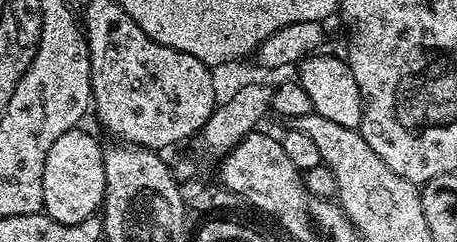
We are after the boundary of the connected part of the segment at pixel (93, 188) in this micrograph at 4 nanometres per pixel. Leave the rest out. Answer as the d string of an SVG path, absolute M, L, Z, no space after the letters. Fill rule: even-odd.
M79 126L68 130L68 134L60 134L60 138L56 138L56 142L52 142L52 150L48 150L48 158L44 158L44 202L42 203L45 215L52 217L56 222L61 224L75 224L76 222L84 222L89 216L95 215L102 207L102 200L106 196L106 175L104 174L104 151L103 145L98 145L98 140L90 132L85 132L85 127Z

